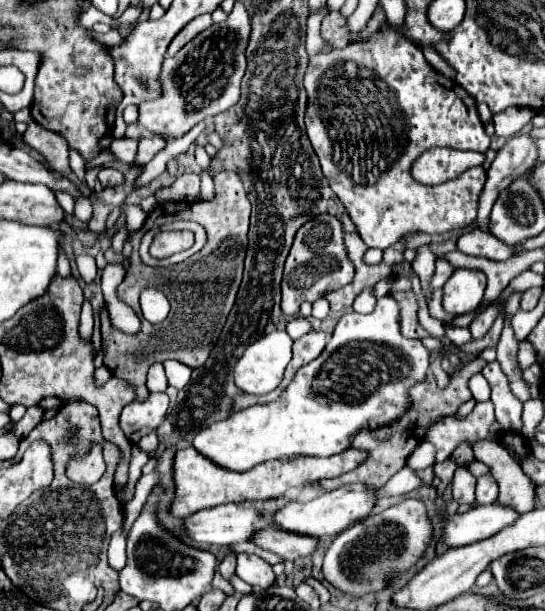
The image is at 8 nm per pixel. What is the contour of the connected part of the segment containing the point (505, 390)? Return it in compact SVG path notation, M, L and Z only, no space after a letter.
M497 360L489 362L483 368L483 376L491 386L491 402L495 404L495 420L503 426L505 432L521 432L521 408L523 404L511 394L505 374Z

